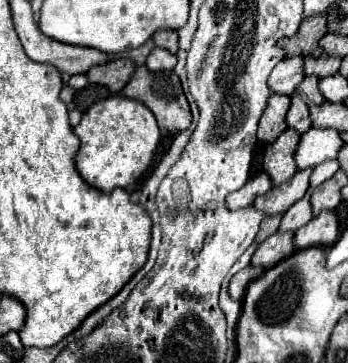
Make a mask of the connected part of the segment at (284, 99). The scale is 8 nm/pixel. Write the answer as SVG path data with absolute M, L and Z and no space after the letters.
M273 94L267 102L267 108L259 120L259 130L257 130L257 140L271 144L277 140L277 136L287 128L285 124L285 114L289 110L289 96Z

